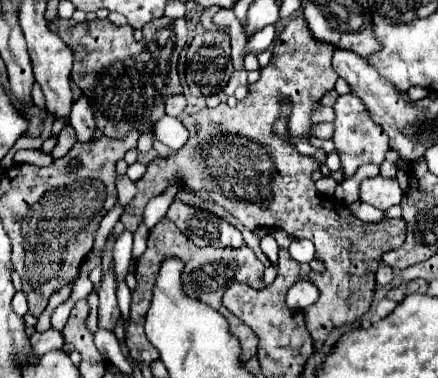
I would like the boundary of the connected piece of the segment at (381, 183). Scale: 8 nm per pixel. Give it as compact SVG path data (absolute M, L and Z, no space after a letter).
M382 175L364 179L360 185L360 201L370 203L374 207L380 207L382 211L400 205L402 201L402 189L396 179L386 179Z

